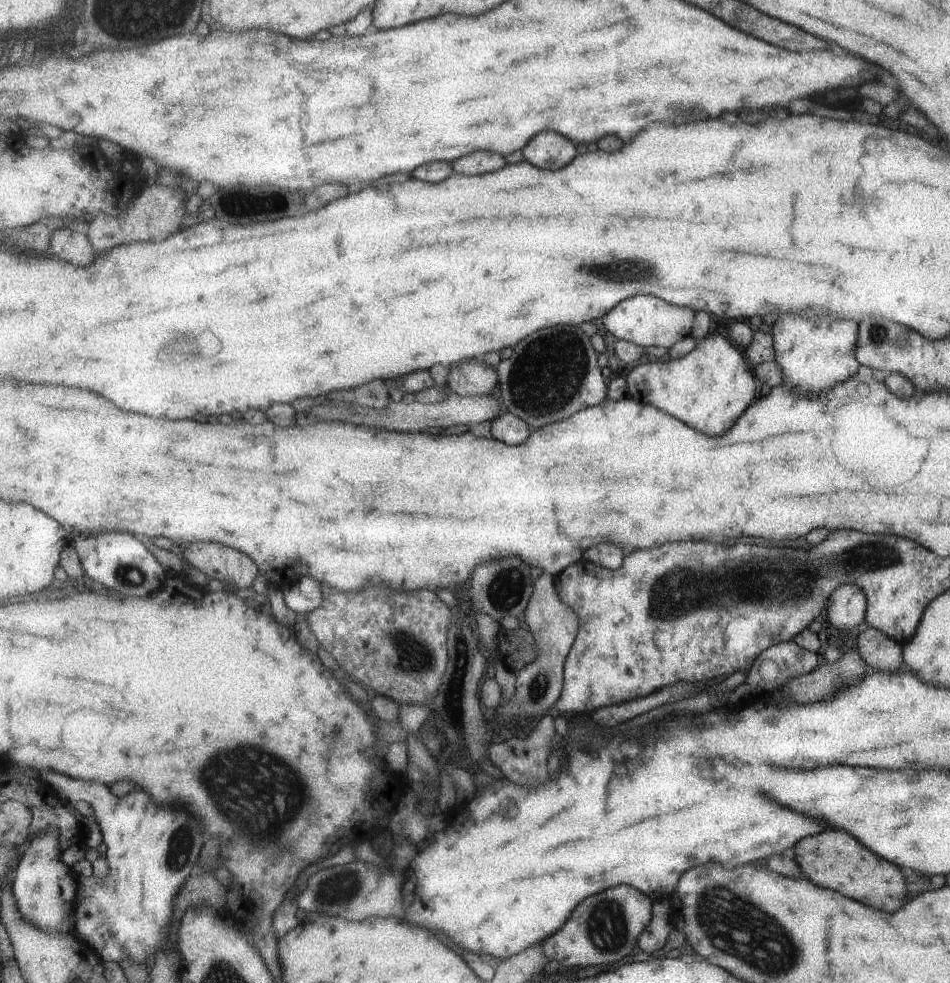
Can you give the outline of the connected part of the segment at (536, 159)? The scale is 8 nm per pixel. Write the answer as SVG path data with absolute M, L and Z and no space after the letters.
M559 132L537 134L523 152L533 166L541 166L549 170L557 170L571 164L573 158L579 154L575 142L561 136Z

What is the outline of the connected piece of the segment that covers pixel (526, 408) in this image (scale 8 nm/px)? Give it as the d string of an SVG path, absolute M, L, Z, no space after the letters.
M582 325L555 326L545 328L515 346L511 358L500 361L496 368L500 375L499 390L504 398L505 409L526 420L532 430L539 430L545 424L565 420L580 410L600 405L608 397L609 385L599 366L599 353L591 344L591 337Z

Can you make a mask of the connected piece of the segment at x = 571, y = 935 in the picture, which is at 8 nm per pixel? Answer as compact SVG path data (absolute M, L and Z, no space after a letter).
M615 886L581 902L573 910L573 918L565 922L559 932L547 937L541 944L549 960L567 966L601 966L623 960L633 952L641 930L648 925L651 900L633 886Z

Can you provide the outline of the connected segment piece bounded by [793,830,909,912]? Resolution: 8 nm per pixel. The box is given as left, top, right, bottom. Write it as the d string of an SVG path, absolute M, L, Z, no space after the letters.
M821 830L821 834L804 837L793 847L795 862L801 866L803 874L819 886L831 888L847 898L865 902L865 906L885 912L893 912L901 904L909 902L909 882L905 882L905 870L901 870L901 866L893 866L893 862L885 862L845 832Z

